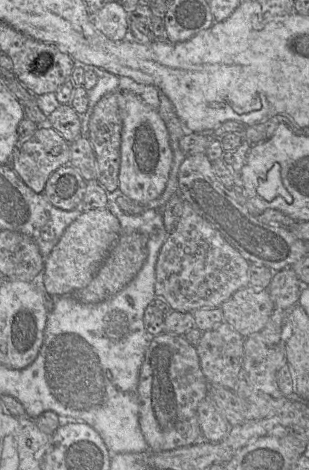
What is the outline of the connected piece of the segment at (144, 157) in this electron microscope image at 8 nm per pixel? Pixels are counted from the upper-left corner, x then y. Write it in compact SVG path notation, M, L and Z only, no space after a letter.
M122 91L118 104L123 118L118 188L133 201L148 205L160 198L168 181L173 161L169 133L158 111L138 95Z

